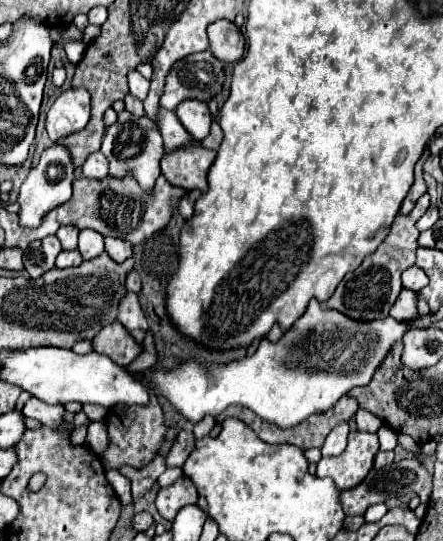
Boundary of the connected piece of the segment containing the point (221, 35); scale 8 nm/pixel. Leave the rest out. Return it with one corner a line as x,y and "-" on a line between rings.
216,20
208,28
210,52
222,62
238,62
244,56
244,36
234,22

